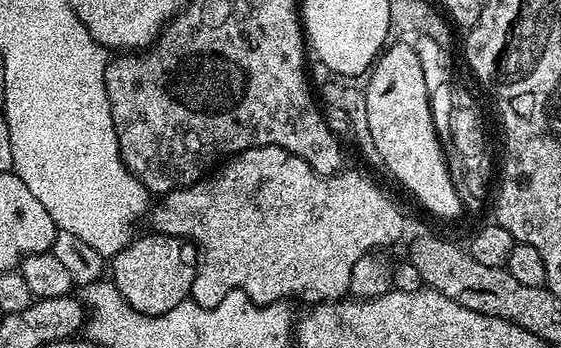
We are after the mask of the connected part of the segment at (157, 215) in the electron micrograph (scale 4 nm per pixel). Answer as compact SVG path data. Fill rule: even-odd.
M277 145L254 147L227 158L219 168L201 177L194 184L188 185L184 189L176 189L173 193L163 194L157 200L160 202L157 205L155 202L151 206L151 228L155 232L165 233L171 237L185 238L196 246L198 264L190 297L191 300L198 303L198 307L206 307L207 309L218 307L218 303L222 303L224 296L235 289L242 291L253 303L261 307L280 303L285 299L292 299L288 297L297 297L300 301L308 301L307 303L339 301L349 296L348 288L350 287L350 275L354 272L354 263L358 263L358 259L362 259L366 254L379 250L379 245L394 244L404 233L404 217L400 214L399 207L374 182L367 181L360 173L348 172L341 171L332 177L323 177L318 175L318 171L311 169L298 155L294 155L282 147Z

